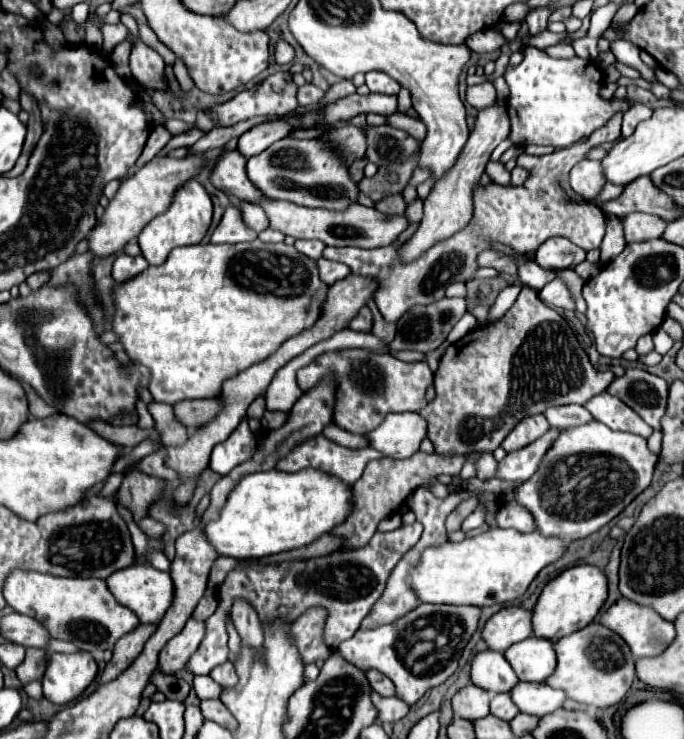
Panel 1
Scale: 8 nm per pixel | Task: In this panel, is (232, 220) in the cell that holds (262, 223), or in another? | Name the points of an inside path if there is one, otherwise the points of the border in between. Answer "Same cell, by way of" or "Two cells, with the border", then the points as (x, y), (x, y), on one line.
Two cells, with the border (233, 203), (240, 207), (246, 224), (258, 233)

